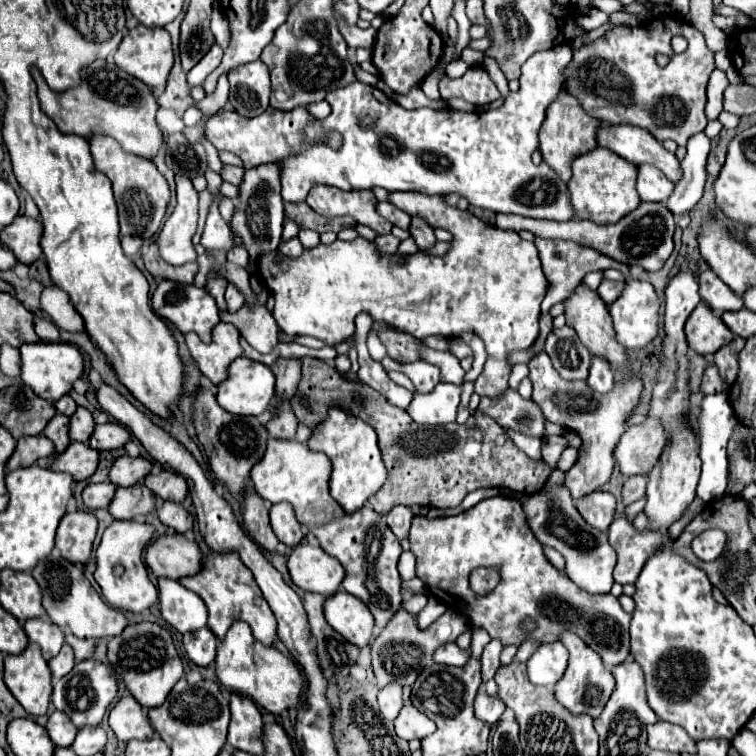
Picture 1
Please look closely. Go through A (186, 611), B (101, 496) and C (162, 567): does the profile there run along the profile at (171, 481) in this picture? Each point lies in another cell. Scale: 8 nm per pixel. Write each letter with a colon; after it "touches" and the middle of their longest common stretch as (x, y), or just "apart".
A: apart
B: apart
C: apart

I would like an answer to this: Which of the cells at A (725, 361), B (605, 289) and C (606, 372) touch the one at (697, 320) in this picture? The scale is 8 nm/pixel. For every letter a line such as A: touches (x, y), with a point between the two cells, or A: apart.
A: touches (723, 345)
B: apart
C: apart

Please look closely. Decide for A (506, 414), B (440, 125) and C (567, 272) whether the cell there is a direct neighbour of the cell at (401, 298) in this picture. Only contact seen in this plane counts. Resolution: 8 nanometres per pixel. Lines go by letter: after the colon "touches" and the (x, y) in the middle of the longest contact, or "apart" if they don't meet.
A: touches (496, 396)
B: touches (418, 191)
C: touches (544, 275)

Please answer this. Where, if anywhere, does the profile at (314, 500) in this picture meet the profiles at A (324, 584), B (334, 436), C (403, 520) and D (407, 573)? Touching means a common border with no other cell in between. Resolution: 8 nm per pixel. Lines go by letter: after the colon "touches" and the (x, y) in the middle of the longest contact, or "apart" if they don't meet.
A: touches (336, 559)
B: touches (328, 478)
C: touches (391, 530)
D: touches (396, 567)

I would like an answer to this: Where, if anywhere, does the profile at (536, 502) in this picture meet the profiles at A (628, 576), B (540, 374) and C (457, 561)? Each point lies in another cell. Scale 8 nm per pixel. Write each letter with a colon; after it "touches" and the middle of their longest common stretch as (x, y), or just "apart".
A: touches (615, 555)
B: touches (570, 492)
C: touches (583, 589)

